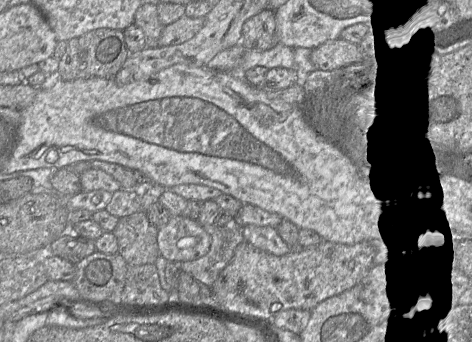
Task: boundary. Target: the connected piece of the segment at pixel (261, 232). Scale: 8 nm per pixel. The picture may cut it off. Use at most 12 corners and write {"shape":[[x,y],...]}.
{"shape":[[243,226],[246,242],[277,256],[296,250],[278,228]]}

